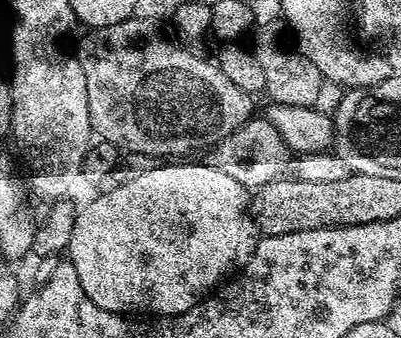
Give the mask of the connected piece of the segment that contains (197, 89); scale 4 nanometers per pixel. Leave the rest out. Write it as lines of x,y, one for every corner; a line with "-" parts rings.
131,16
122,23
114,23
108,29
101,29
95,34
93,41
88,41
84,45
84,53
80,57
80,65
84,68
86,75
86,99
90,107
90,119
92,120
93,134
99,140
109,141
115,145
117,150
130,153
141,153
150,155
157,159
184,159
187,153
196,153
199,149
211,150
213,145
217,145
226,135
230,135
238,127
242,127
253,116
253,98
246,91
238,91
226,75
217,67
215,60
199,57
196,53
191,53
188,49
183,49
180,45
175,45
172,41
164,41
164,37
155,29
157,27
151,20
140,20
136,16

